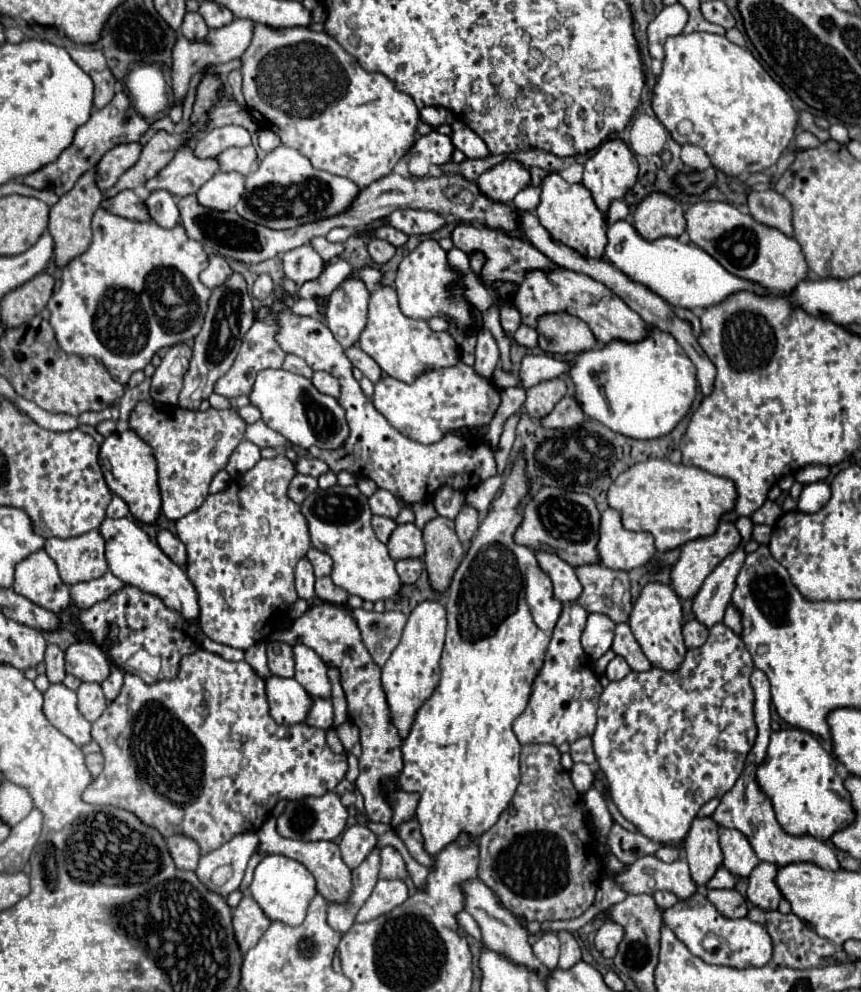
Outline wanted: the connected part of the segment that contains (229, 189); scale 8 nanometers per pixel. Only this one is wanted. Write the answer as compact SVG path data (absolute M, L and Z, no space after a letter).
M218 171L196 193L198 203L216 211L232 211L244 193L244 177L240 173Z

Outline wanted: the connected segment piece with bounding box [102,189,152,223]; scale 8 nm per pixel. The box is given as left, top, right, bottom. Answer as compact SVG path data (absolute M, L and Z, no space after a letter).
M128 189L124 193L118 193L116 197L112 197L108 201L102 201L102 207L108 209L110 213L126 217L130 221L144 221L144 223L152 221L146 203L134 191L128 191Z

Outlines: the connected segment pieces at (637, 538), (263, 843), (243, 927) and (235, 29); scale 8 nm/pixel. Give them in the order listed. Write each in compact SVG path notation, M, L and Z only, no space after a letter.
M606 507L600 519L598 539L600 563L610 569L630 571L648 565L654 557L654 539L650 533L632 533L622 527L622 513Z
M270 817L260 827L258 837L260 837L260 845L258 845L258 853L260 855L284 855L284 857L290 857L294 861L300 861L316 877L316 889L318 889L318 893L324 899L338 901L338 903L346 901L346 897L348 897L348 893L352 889L350 869L342 861L340 847L334 841L296 841L296 839L284 839L276 831L276 819L274 817Z
M244 895L240 905L232 913L232 927L242 955L248 953L248 949L252 949L256 941L260 941L268 925L270 921L264 915L264 911L258 907L258 903L250 895Z
M234 19L230 25L220 27L220 29L212 29L208 33L206 41L188 41L186 37L178 37L174 49L172 49L172 89L174 89L174 105L182 105L188 89L190 89L190 79L192 75L200 73L204 67L216 63L228 63L232 59L238 59L250 45L252 41L252 29L254 29L254 21L250 19Z

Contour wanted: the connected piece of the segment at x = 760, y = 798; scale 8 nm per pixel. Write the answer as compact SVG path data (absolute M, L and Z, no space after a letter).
M754 669L752 677L750 677L750 683L752 683L752 689L754 689L754 695L756 695L756 701L754 701L754 715L756 715L756 727L758 727L758 737L756 737L756 743L746 759L746 767L744 767L744 773L738 777L736 785L722 797L718 809L714 811L712 819L716 825L720 827L732 827L732 829L738 829L742 831L750 845L754 847L756 855L760 861L768 861L768 863L776 863L776 865L790 865L790 863L814 863L822 869L830 869L830 871L836 871L840 869L838 861L836 861L836 853L830 845L810 837L810 835L804 835L804 837L794 837L794 835L788 835L784 833L784 829L778 825L776 817L774 817L774 809L772 809L772 803L770 799L760 791L758 783L756 783L756 767L762 763L762 759L766 757L766 747L768 747L768 739L772 733L771 728L771 686L768 683L768 677L764 675L764 671L760 669Z

